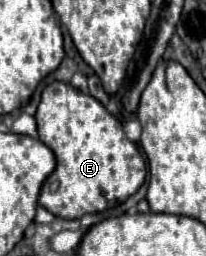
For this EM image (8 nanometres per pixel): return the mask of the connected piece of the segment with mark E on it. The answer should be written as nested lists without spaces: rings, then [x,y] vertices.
[[[54,81],[42,91],[36,123],[40,141],[56,155],[56,169],[42,185],[40,205],[56,217],[82,219],[88,213],[106,211],[110,203],[126,201],[144,183],[146,165],[138,145],[124,135],[120,121],[92,95]]]

